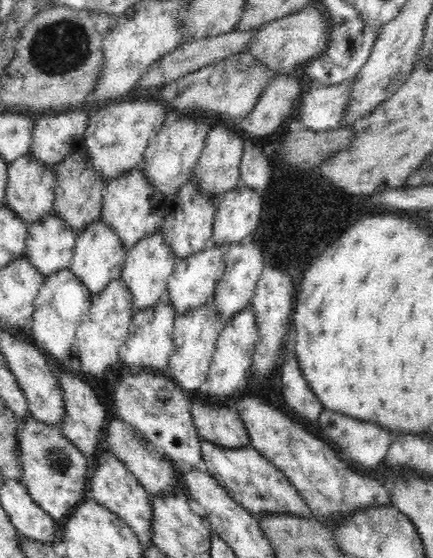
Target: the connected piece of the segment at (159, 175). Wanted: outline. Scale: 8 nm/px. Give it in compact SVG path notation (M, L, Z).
M173 109L166 113L161 131L150 140L144 158L141 161L141 170L148 182L167 199L173 199L175 193L191 179L194 167L203 151L208 131L211 129L205 124L205 119L197 119L190 115L180 115Z

